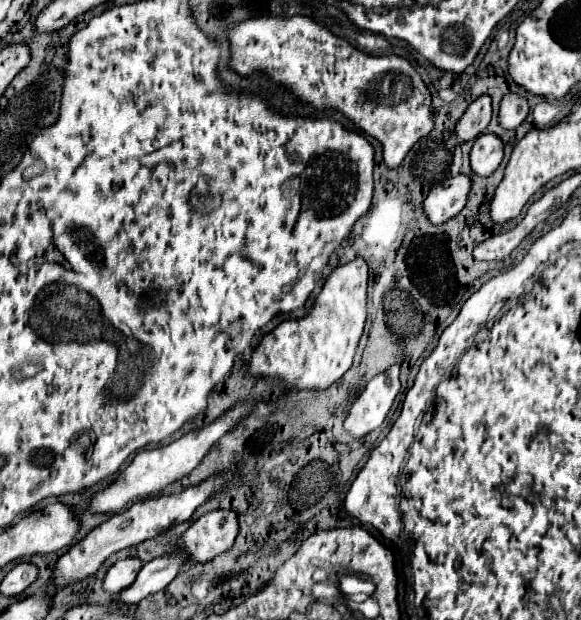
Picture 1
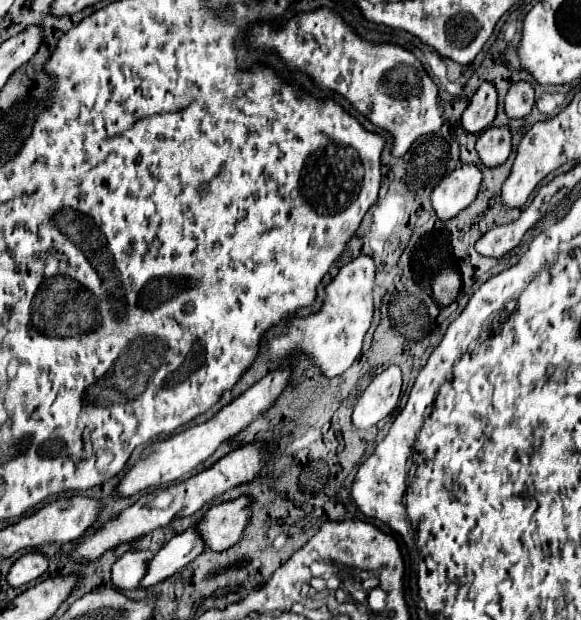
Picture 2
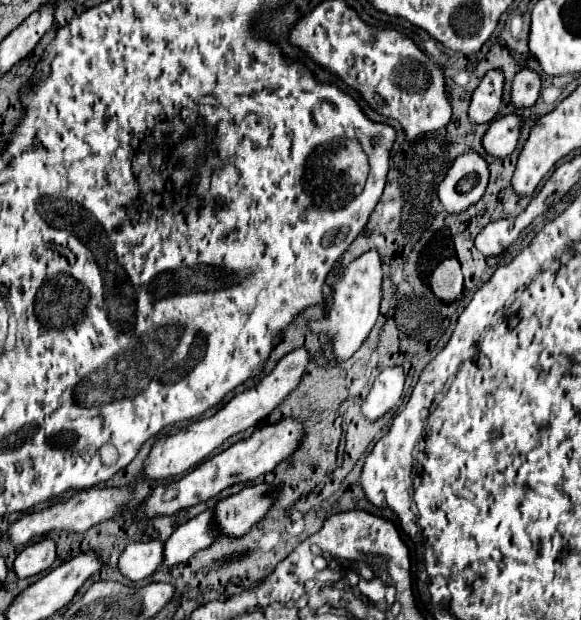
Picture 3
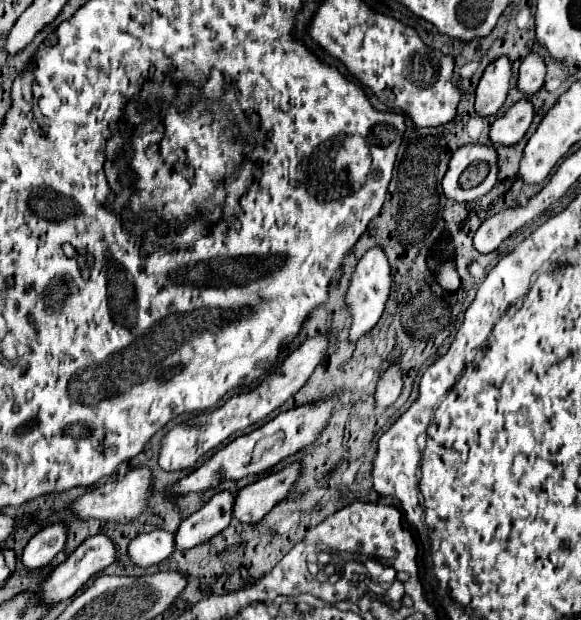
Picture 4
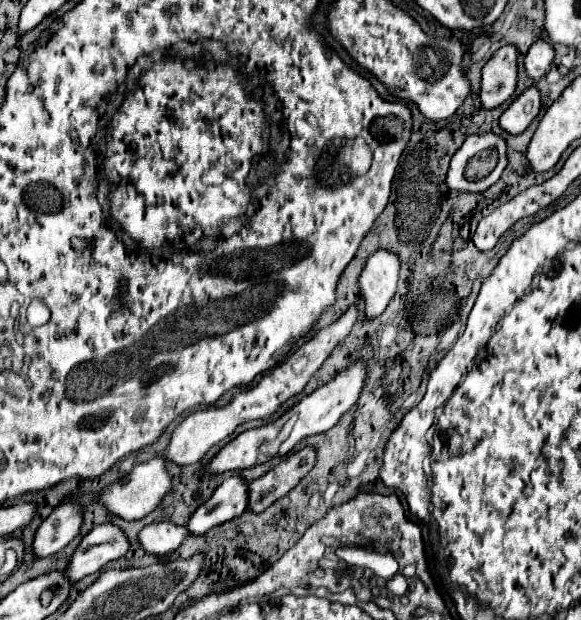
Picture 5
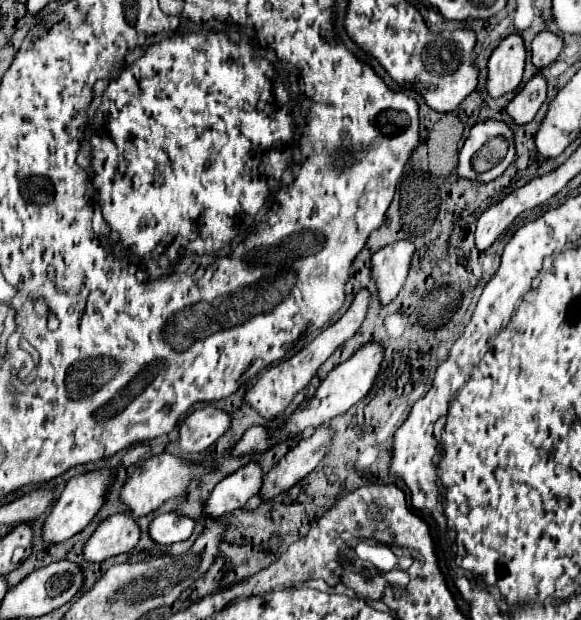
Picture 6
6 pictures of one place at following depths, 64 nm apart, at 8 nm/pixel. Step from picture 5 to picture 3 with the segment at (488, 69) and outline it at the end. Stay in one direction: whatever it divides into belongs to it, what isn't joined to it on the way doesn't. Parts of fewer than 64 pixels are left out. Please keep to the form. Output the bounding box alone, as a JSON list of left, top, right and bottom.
[468,70,504,124]

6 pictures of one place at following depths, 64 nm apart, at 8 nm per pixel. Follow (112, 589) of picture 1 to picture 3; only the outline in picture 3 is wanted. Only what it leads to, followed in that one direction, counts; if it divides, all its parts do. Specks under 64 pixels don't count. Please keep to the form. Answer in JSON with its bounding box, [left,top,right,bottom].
[118,540,164,584]

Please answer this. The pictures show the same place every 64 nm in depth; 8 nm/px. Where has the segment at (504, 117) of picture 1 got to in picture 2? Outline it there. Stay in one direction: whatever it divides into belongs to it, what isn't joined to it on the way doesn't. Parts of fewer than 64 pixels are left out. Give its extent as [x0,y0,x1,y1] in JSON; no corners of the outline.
[504,82,534,120]

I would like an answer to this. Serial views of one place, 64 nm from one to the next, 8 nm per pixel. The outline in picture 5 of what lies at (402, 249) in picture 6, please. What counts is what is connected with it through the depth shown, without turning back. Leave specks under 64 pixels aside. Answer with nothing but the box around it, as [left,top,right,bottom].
[358,250,400,320]

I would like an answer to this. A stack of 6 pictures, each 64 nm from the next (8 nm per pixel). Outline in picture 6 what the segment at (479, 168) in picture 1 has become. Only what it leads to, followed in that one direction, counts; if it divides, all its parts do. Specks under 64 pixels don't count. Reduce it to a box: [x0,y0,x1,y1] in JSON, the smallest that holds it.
[506,72,546,126]

